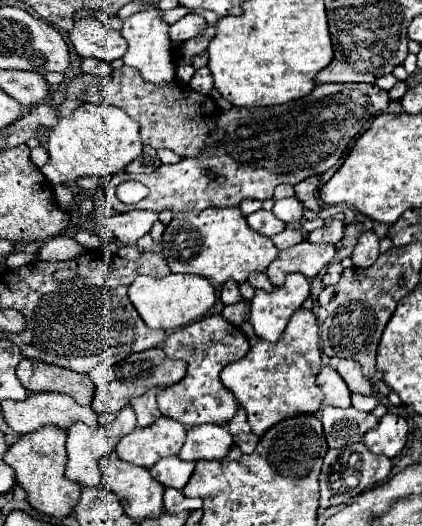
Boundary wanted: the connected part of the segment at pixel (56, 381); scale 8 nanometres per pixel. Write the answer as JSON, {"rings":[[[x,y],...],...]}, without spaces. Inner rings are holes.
{"rings":[[[22,359],[16,367],[16,375],[28,391],[58,391],[74,397],[80,405],[92,403],[94,385],[84,373],[74,373],[34,359]]]}

